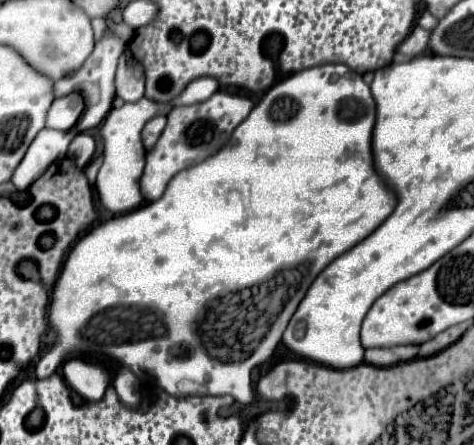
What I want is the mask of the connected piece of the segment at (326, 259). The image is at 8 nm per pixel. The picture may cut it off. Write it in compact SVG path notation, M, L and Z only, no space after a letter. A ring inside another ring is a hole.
M336 63L336 65L318 65L318 67L310 67L310 69L292 73L292 75L288 75L288 77L284 77L282 81L274 83L272 89L268 89L266 95L256 103L256 107L252 109L252 113L234 129L234 133L232 133L232 137L230 137L230 141L228 141L226 147L222 147L216 155L208 157L206 161L202 161L202 163L198 163L198 165L194 165L194 167L190 167L190 169L180 171L180 173L168 183L168 189L166 189L164 197L160 197L158 201L154 201L154 203L150 203L150 205L144 203L142 207L138 207L138 209L134 209L134 211L130 211L130 213L124 213L124 215L120 215L120 217L114 217L114 219L106 221L104 225L98 225L96 229L92 229L88 235L84 235L84 237L72 247L72 251L70 251L70 255L68 255L68 259L66 259L66 263L64 263L64 267L62 267L62 271L60 271L60 277L58 277L58 281L56 281L56 285L54 285L52 305L50 305L50 325L56 329L58 341L56 341L56 345L36 363L36 375L38 375L38 379L50 377L50 375L60 367L60 363L62 363L62 359L64 359L62 355L66 355L66 353L70 353L70 351L88 351L88 349L90 349L90 351L98 351L98 353L116 357L120 363L124 363L126 367L130 367L136 375L150 375L150 377L154 377L156 383L158 383L166 393L170 393L170 395L174 395L174 397L182 397L182 395L232 395L236 401L240 401L240 403L244 403L244 405L256 403L256 391L254 391L252 381L250 381L250 371L252 371L252 367L264 363L264 361L274 353L274 349L276 349L276 345L280 343L282 333L284 333L288 321L290 321L290 317L294 315L296 307L298 307L300 301L304 299L304 295L306 295L308 287L312 285L312 281L320 275L320 271L322 271L328 263L332 263L336 257L340 257L342 253L346 253L348 249L352 249L354 245L358 245L364 237L368 237L374 229L378 229L378 227L386 221L386 217L390 217L390 213L392 213L394 207L396 207L396 195L394 195L394 191L380 179L380 175L378 175L376 169L374 169L374 157L372 157L372 129L374 129L374 123L376 123L376 103L374 103L374 99L372 99L370 87L364 81L362 75L350 71L346 65L340 65L340 63ZM206 313L214 313L214 315L218 313L220 319L216 319L212 325L208 325L206 319L204 319Z

